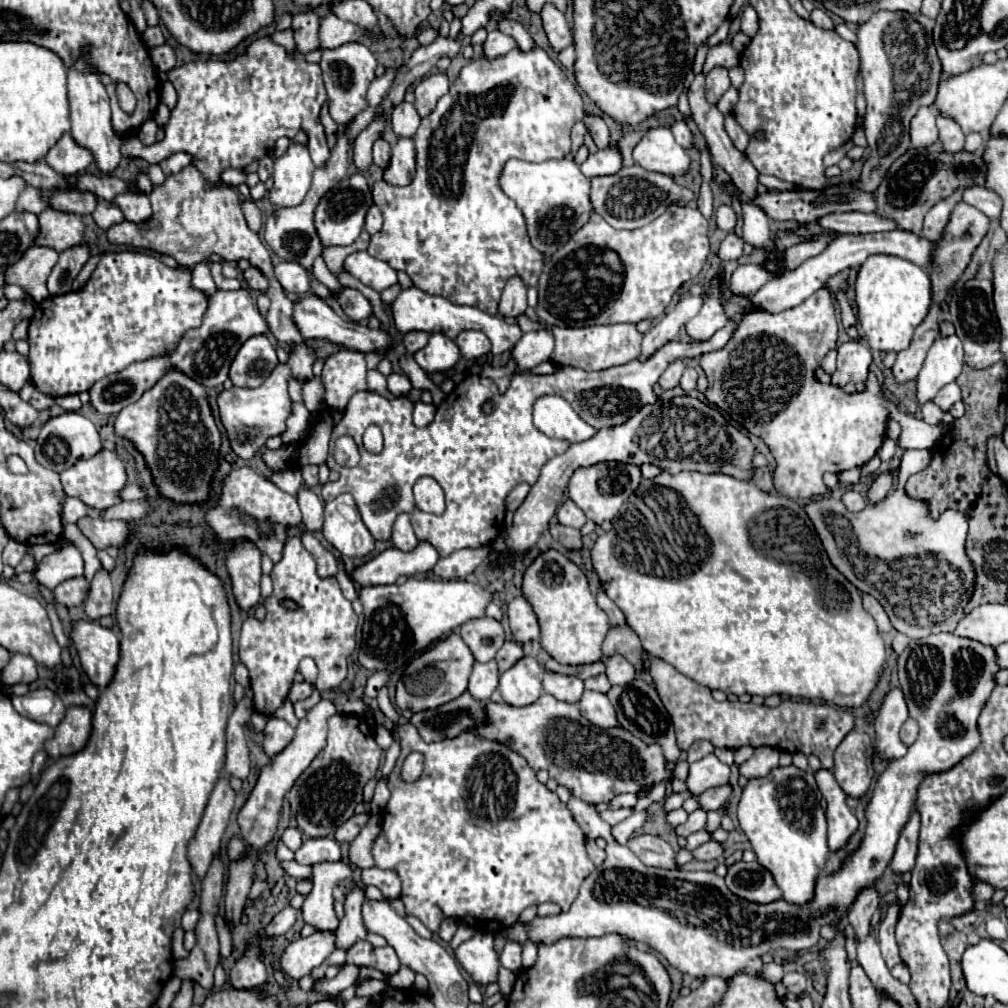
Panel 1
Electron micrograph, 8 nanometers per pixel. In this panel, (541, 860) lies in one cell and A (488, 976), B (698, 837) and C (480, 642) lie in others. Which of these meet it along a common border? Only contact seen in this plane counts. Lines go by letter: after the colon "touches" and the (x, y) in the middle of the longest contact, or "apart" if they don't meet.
A: touches (485, 932)
B: apart
C: apart

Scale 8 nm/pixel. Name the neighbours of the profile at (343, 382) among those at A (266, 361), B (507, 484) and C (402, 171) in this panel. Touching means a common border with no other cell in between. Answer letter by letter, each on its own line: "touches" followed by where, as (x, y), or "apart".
A: apart
B: touches (351, 397)
C: apart

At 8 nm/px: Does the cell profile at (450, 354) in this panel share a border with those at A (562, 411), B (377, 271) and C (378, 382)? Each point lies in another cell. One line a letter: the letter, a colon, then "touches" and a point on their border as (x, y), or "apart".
A: apart
B: apart
C: apart

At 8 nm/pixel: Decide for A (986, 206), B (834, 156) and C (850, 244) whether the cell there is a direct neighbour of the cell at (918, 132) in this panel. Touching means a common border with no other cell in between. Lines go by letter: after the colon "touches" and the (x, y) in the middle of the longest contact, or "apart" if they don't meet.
A: apart
B: apart
C: apart

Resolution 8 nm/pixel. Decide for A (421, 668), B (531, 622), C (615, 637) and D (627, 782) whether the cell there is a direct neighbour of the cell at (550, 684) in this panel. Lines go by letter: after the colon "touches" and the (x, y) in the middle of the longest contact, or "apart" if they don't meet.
A: apart
B: apart
C: apart
D: touches (558, 698)

